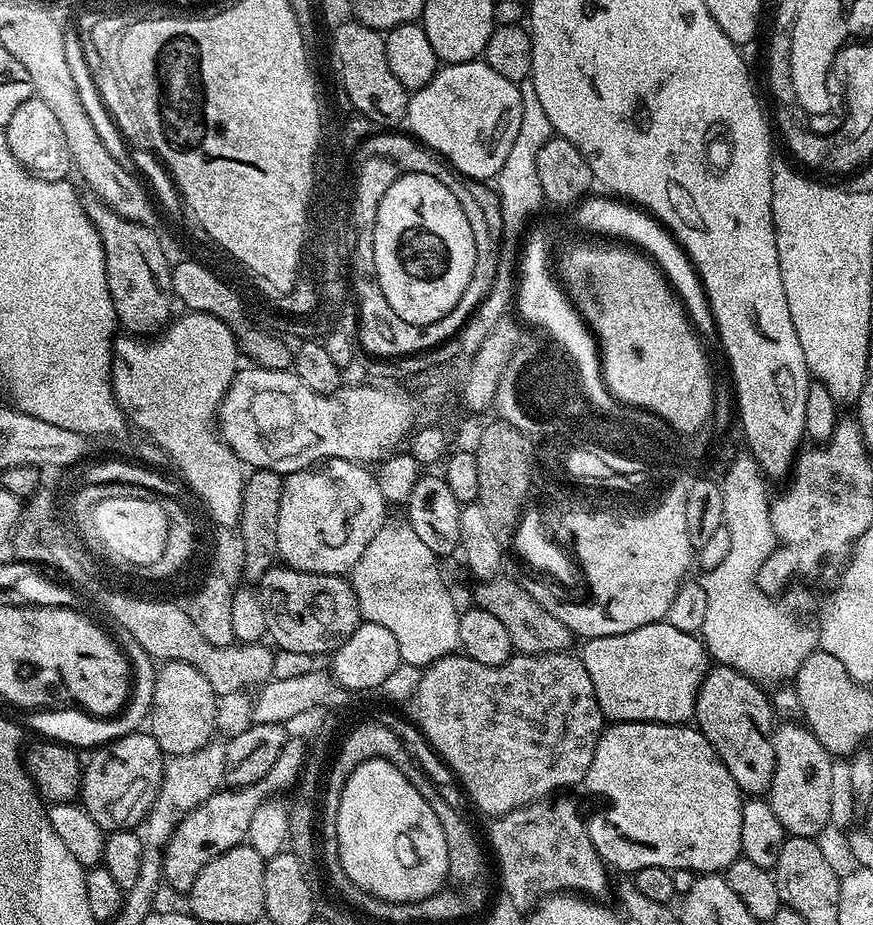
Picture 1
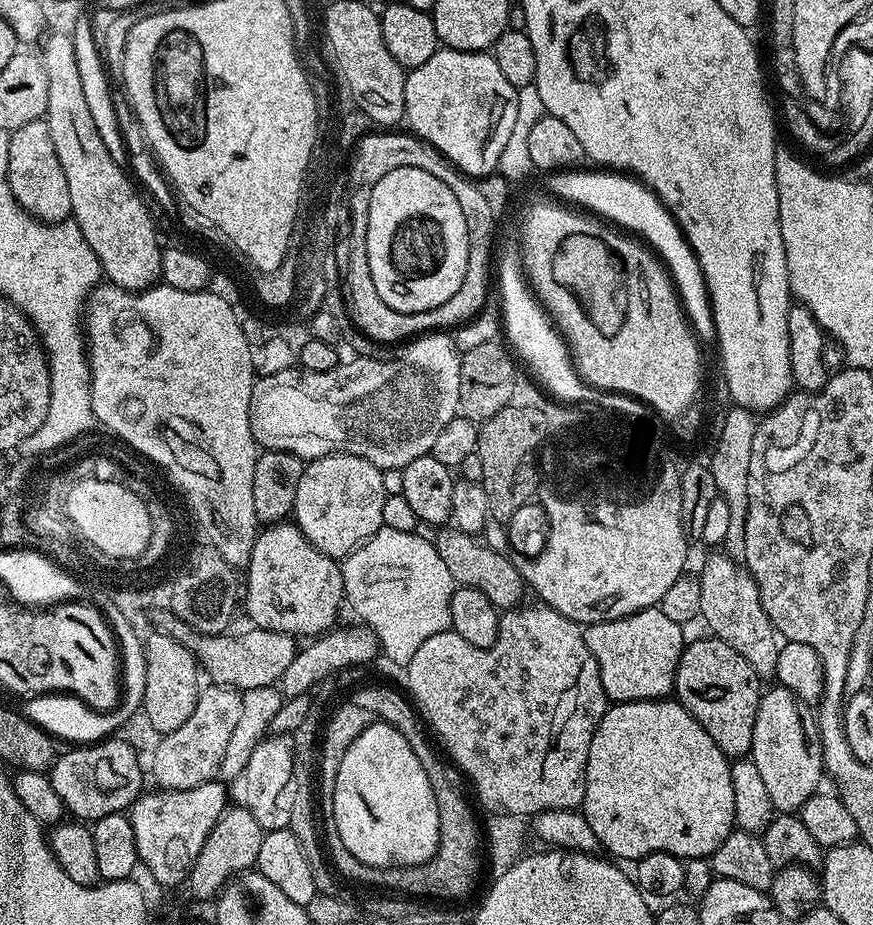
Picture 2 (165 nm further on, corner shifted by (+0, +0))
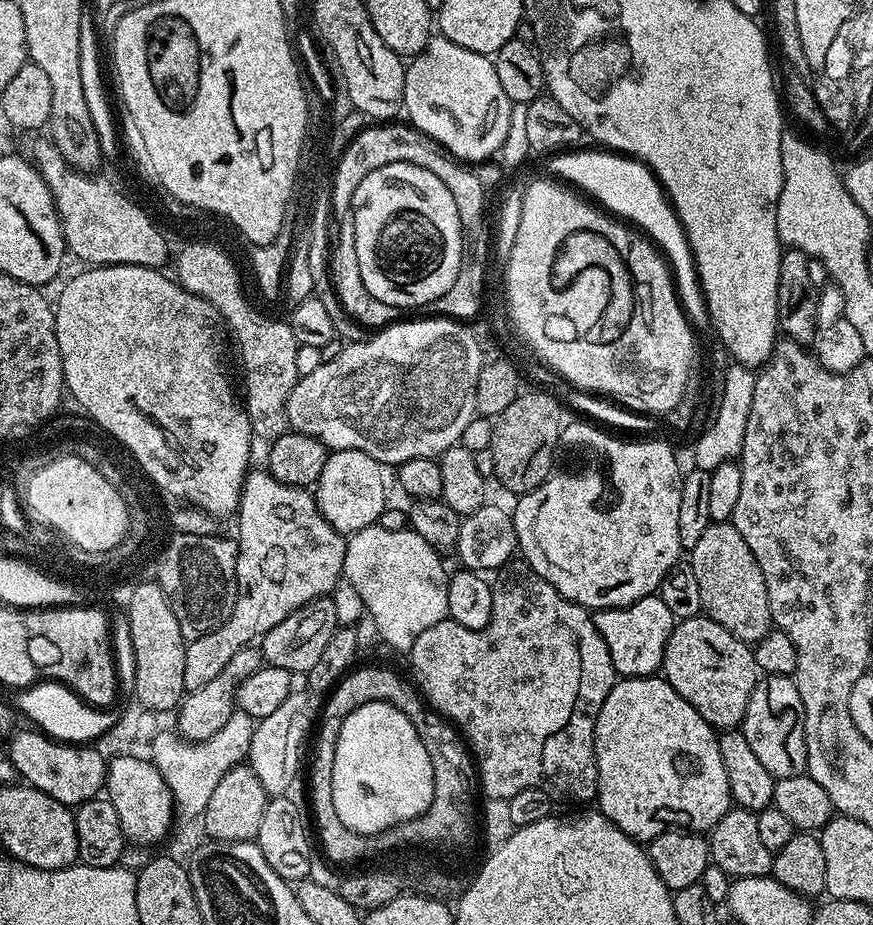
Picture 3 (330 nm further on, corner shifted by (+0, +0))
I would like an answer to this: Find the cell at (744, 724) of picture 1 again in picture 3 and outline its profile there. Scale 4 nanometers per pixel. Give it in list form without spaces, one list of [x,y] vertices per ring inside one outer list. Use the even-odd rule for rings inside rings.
[[[701,614],[673,627],[666,642],[662,675],[713,729],[736,730],[743,725],[750,694],[756,688],[756,653],[745,640],[730,634],[726,626],[718,626]]]

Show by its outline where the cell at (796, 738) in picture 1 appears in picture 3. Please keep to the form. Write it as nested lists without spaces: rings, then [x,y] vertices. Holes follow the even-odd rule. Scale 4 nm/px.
[[[772,674],[767,678],[757,679],[756,688],[750,694],[750,702],[746,706],[742,731],[746,734],[746,742],[750,742],[751,748],[754,749],[758,762],[762,762],[762,766],[766,766],[766,770],[770,770],[770,774],[777,780],[805,775],[808,755],[806,754],[806,730],[804,729],[804,703],[796,689],[795,679],[791,675]]]

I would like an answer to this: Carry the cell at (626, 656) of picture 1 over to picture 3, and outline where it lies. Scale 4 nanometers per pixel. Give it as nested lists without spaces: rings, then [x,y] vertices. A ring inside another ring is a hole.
[[[659,594],[642,598],[625,608],[599,609],[592,621],[610,650],[617,677],[655,676],[663,669],[666,642],[672,633],[674,618]]]

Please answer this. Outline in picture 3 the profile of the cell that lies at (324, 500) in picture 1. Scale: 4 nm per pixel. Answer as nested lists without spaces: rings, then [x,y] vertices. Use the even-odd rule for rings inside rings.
[[[362,450],[333,451],[314,483],[318,510],[341,534],[351,534],[377,523],[384,512],[385,469]]]

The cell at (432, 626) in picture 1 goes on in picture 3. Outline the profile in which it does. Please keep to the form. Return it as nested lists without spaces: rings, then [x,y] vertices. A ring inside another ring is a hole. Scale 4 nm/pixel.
[[[374,523],[351,533],[344,545],[344,575],[356,596],[368,607],[376,632],[398,651],[407,653],[414,646],[414,638],[422,630],[430,630],[448,615],[446,590],[448,576],[444,572],[441,553],[417,532],[395,532]]]

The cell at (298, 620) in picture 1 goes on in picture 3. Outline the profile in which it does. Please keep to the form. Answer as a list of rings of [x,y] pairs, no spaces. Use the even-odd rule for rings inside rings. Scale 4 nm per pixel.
[[[268,470],[249,471],[244,478],[244,490],[240,493],[240,553],[237,558],[238,584],[236,601],[230,618],[218,630],[202,638],[191,641],[186,647],[186,678],[184,687],[189,693],[210,682],[242,648],[259,641],[282,618],[294,614],[294,610],[304,608],[321,598],[332,594],[336,583],[341,583],[344,575],[345,537],[326,522],[318,510],[316,497],[307,487],[293,487],[278,481]]]

